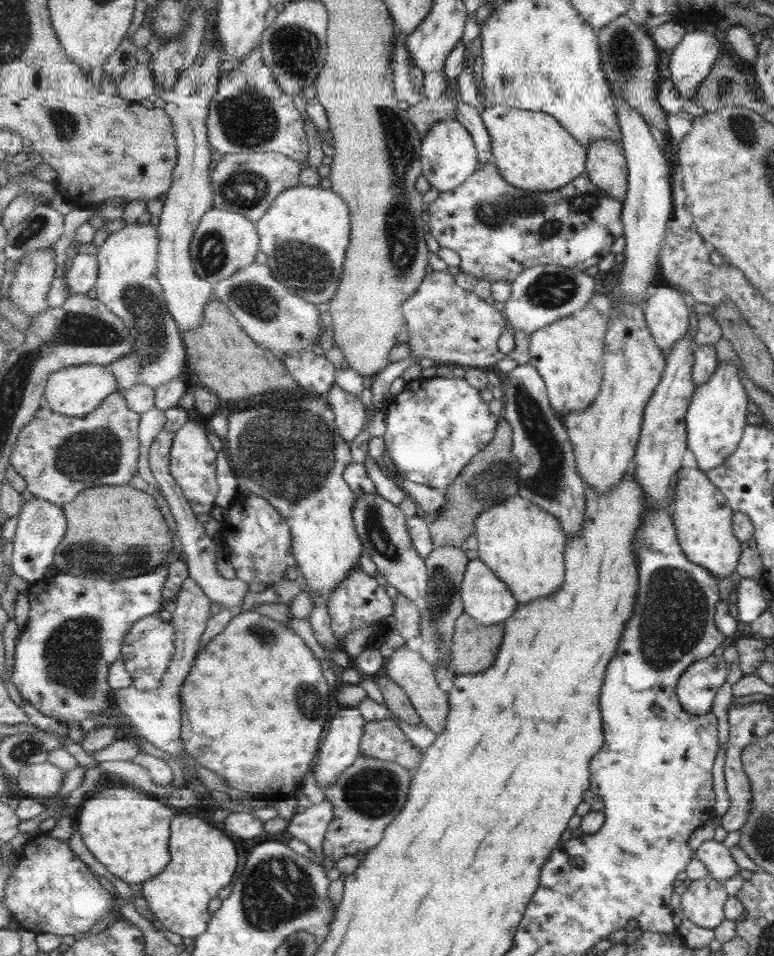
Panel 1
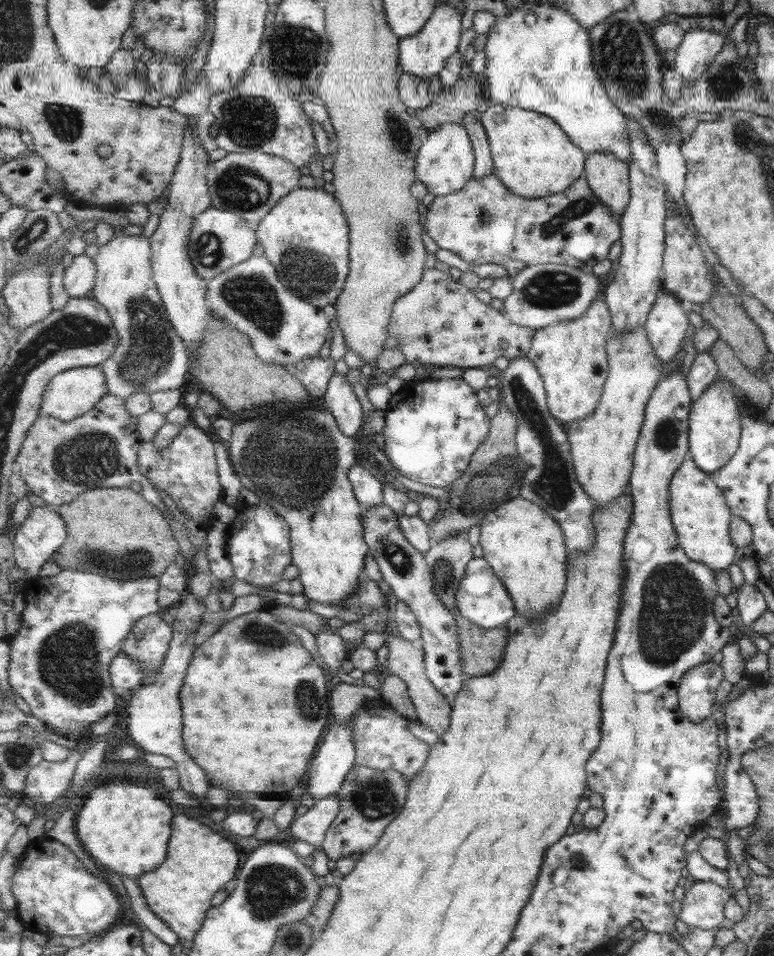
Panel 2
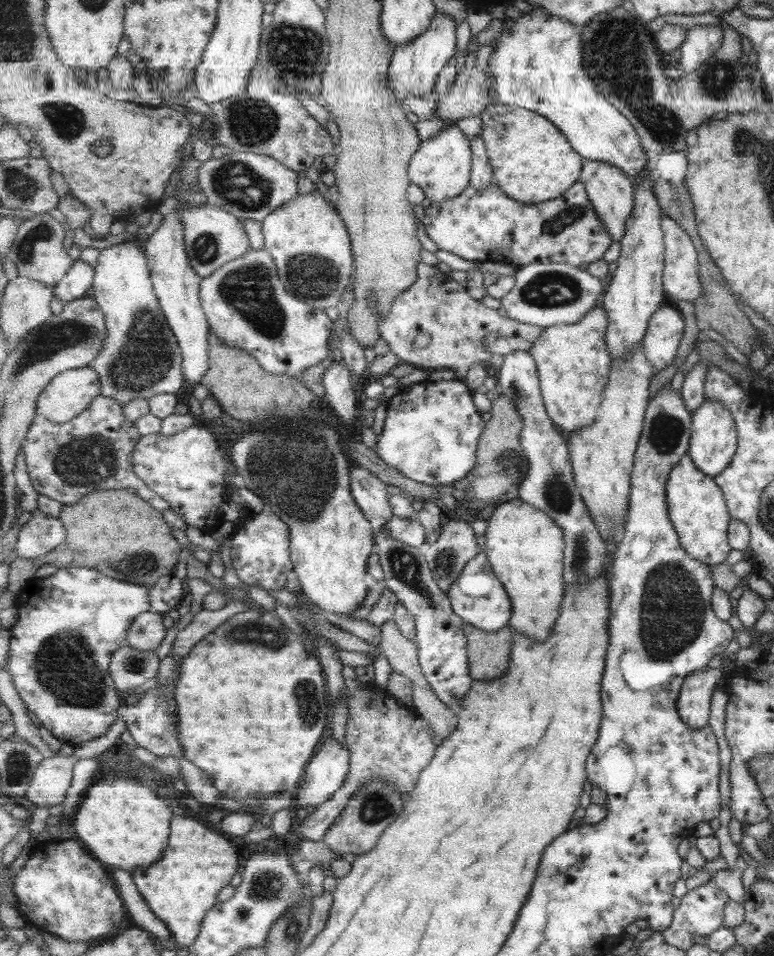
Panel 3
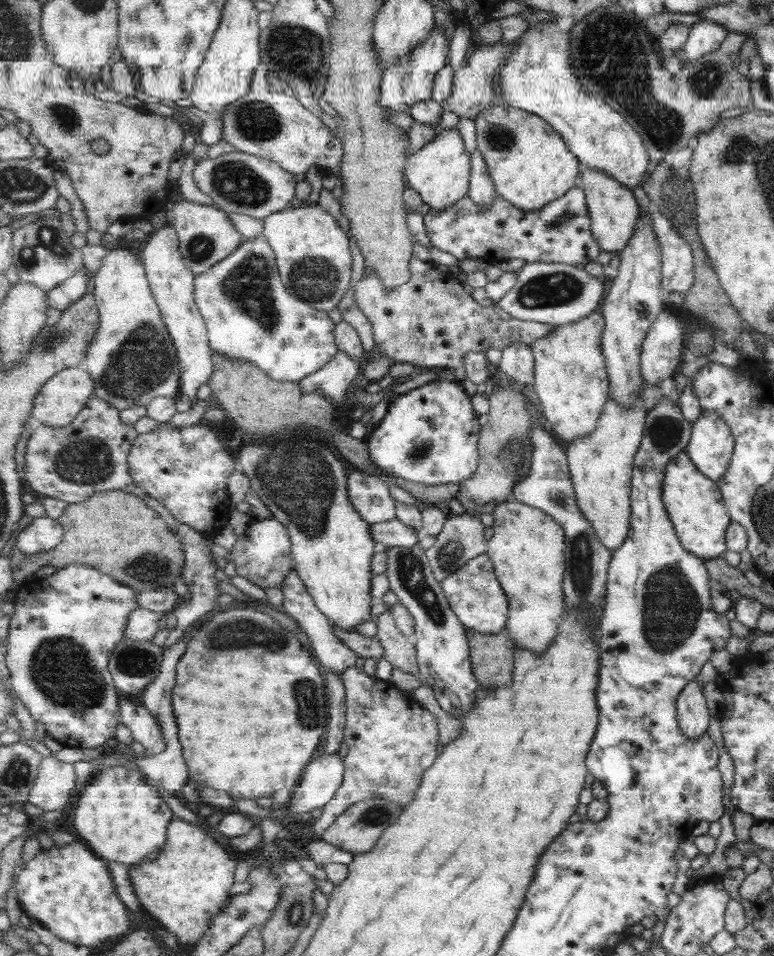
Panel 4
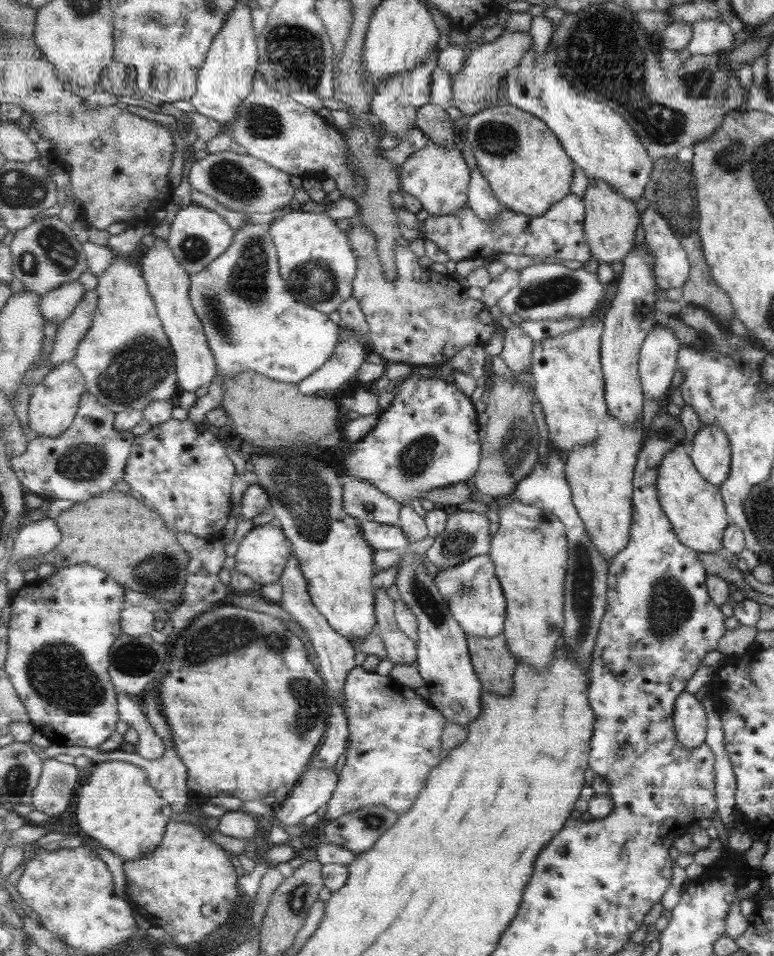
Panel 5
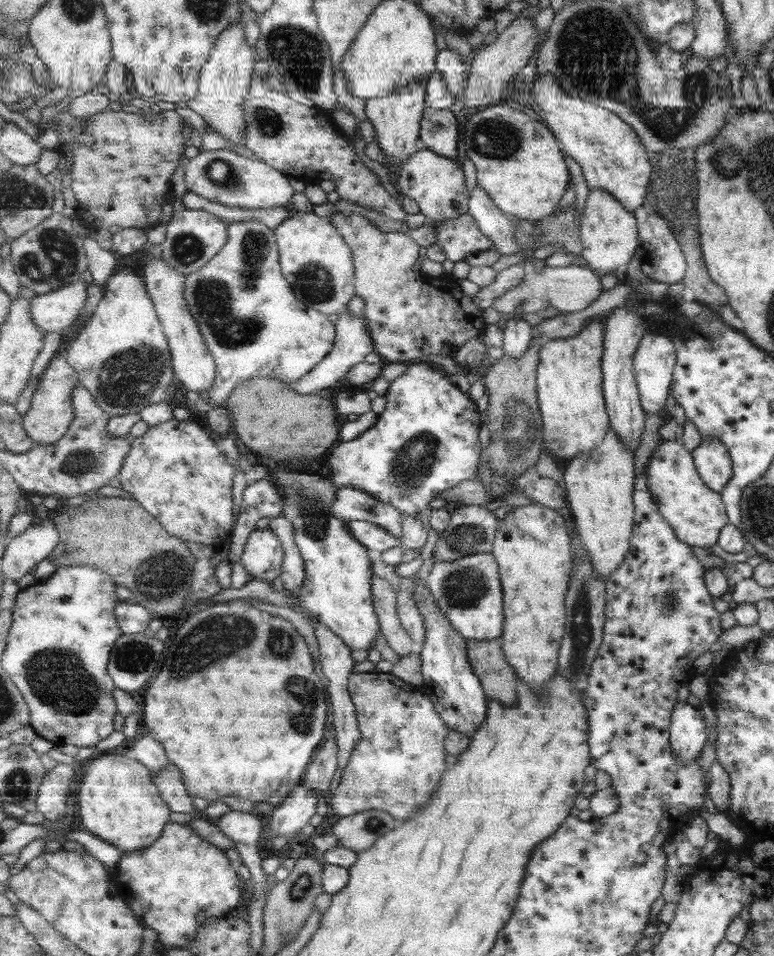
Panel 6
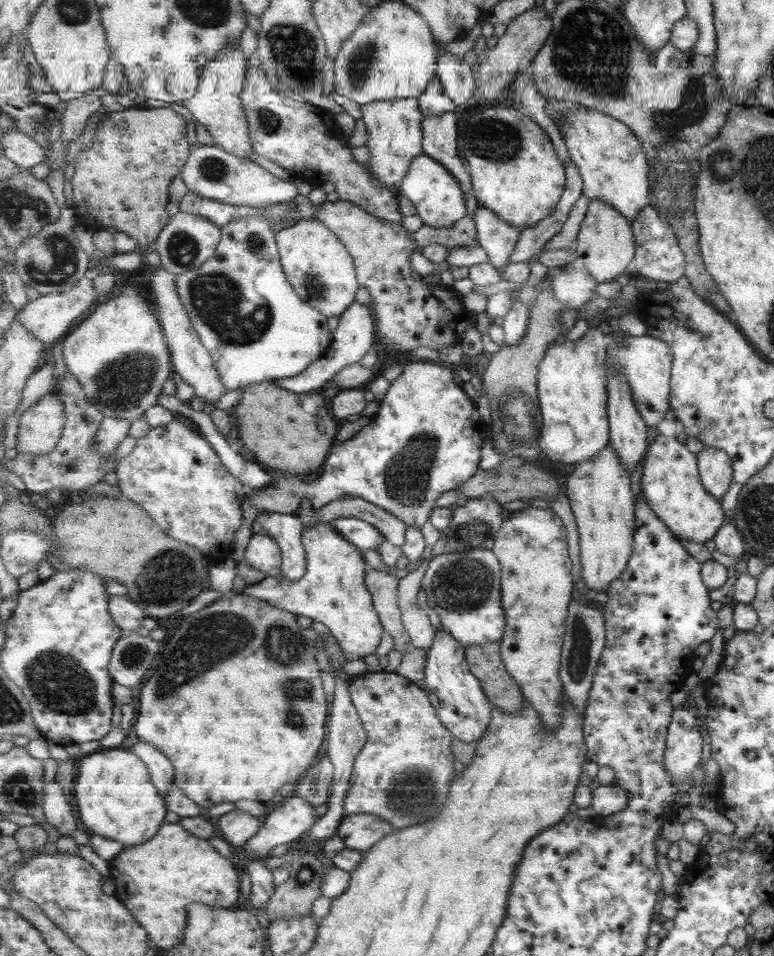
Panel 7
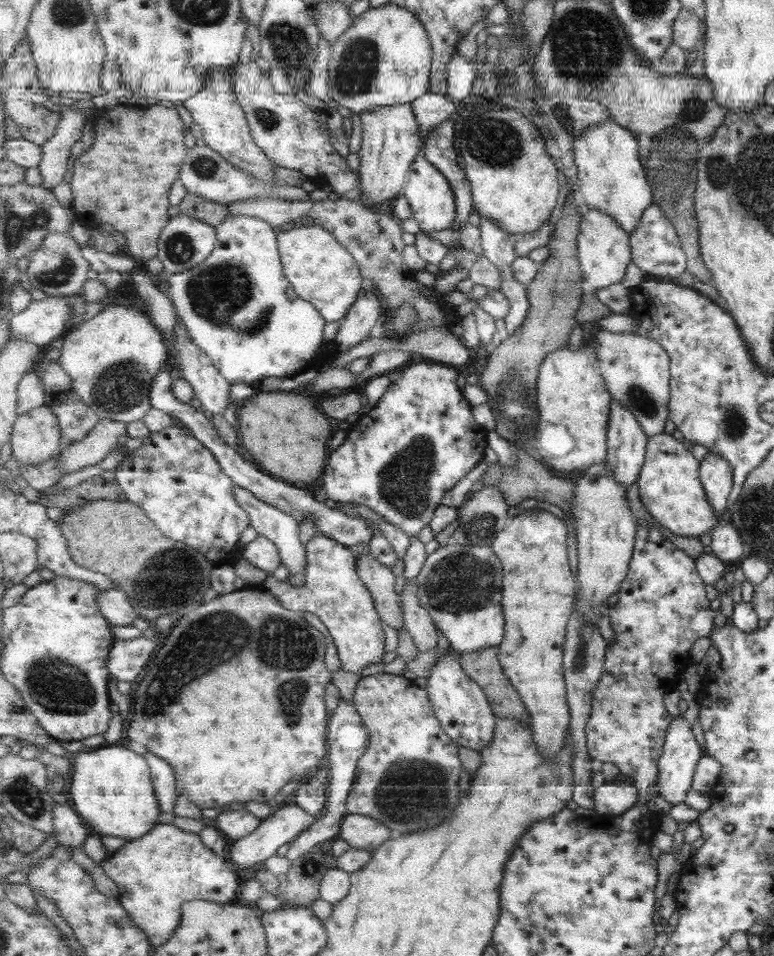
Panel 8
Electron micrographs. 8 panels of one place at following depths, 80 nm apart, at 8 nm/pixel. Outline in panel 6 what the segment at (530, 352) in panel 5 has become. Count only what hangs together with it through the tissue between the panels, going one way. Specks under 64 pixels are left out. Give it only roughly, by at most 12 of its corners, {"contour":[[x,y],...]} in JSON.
{"contour":[[521,313],[503,329],[503,351],[521,358],[535,340],[535,326]]}

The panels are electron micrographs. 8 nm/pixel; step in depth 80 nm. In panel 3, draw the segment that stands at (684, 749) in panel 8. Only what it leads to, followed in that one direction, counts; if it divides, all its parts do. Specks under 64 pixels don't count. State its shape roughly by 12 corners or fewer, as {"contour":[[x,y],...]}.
{"contour":[[705,667],[689,675],[680,692],[681,718],[705,728],[713,690],[724,670]]}

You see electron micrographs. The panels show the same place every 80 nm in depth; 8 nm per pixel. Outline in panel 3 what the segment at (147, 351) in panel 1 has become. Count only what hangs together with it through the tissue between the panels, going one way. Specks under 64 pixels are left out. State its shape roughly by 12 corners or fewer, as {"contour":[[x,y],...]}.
{"contour":[[134,237],[100,251],[101,395],[177,394],[184,353]]}

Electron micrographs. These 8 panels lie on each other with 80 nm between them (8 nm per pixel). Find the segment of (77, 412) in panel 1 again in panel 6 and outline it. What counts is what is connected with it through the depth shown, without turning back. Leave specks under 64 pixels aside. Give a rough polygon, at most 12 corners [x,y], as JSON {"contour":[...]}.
{"contour":[[59,353],[24,414],[36,444],[60,441],[75,418],[79,373]]}

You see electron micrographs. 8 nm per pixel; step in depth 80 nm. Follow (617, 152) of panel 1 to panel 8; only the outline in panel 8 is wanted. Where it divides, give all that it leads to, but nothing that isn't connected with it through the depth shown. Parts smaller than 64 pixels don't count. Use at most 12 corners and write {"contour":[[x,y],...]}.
{"contour":[[584,209],[577,246],[586,283],[619,288],[631,234]]}

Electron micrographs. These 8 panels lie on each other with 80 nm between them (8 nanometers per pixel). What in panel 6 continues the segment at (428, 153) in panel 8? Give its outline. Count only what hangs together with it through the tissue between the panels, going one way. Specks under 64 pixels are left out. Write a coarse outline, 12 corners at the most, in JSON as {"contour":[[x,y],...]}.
{"contour":[[426,108],[422,147],[460,160],[455,113]]}

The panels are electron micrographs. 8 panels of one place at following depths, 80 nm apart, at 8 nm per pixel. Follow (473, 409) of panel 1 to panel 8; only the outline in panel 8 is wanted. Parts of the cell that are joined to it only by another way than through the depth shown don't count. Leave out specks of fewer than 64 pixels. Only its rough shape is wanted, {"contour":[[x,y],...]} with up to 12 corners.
{"contour":[[418,359],[331,451],[325,504],[410,537],[482,461],[452,366]]}

